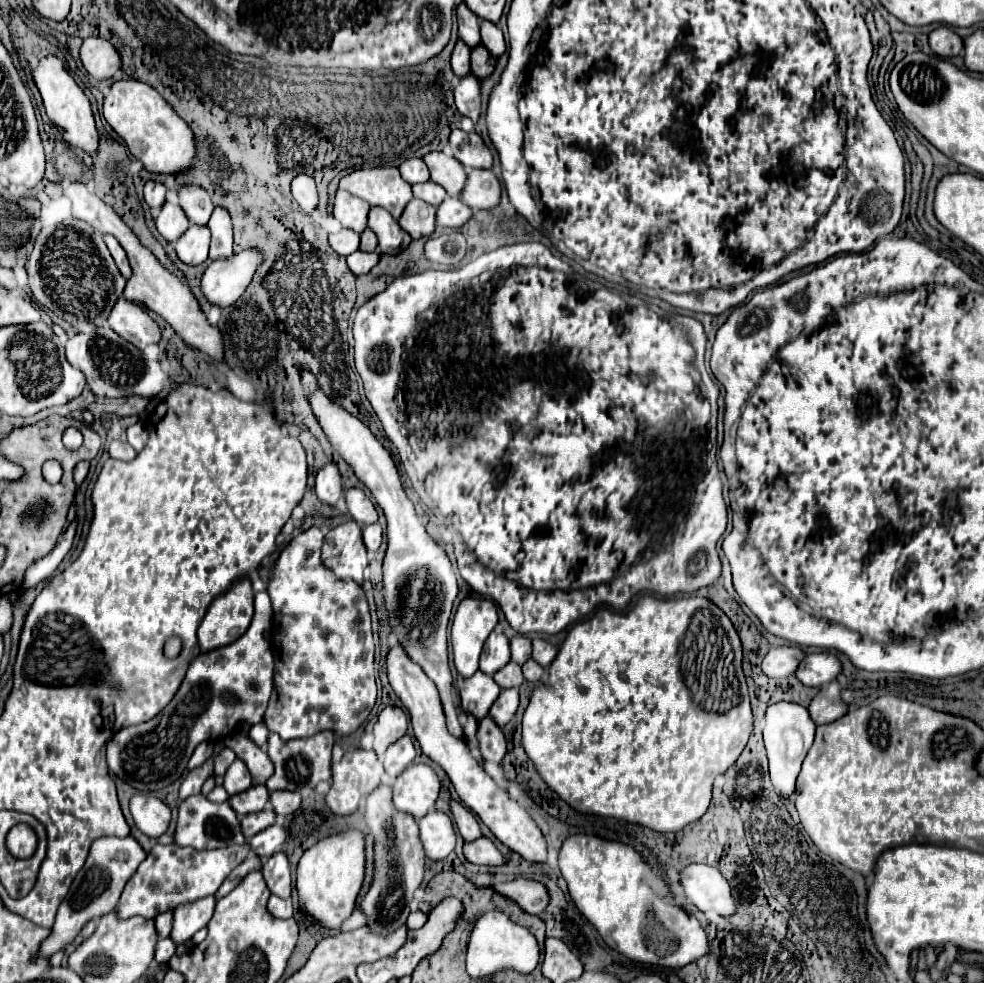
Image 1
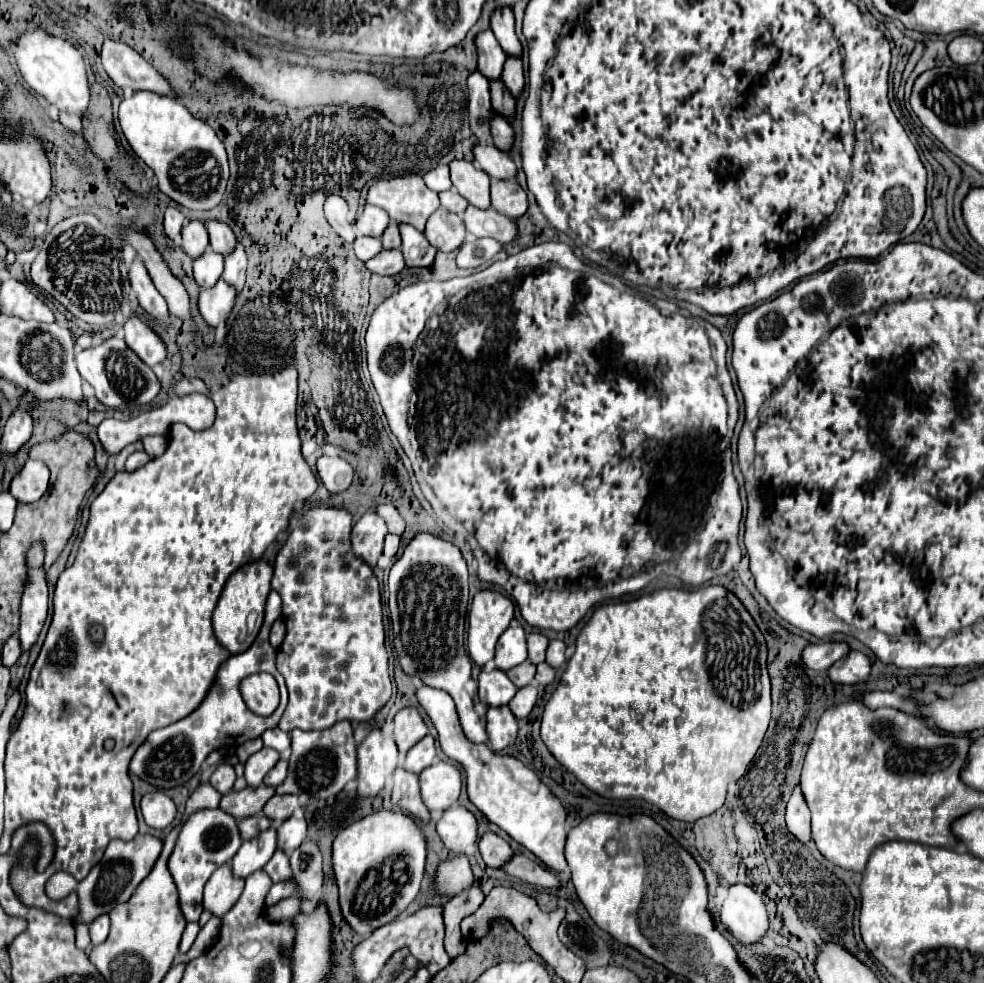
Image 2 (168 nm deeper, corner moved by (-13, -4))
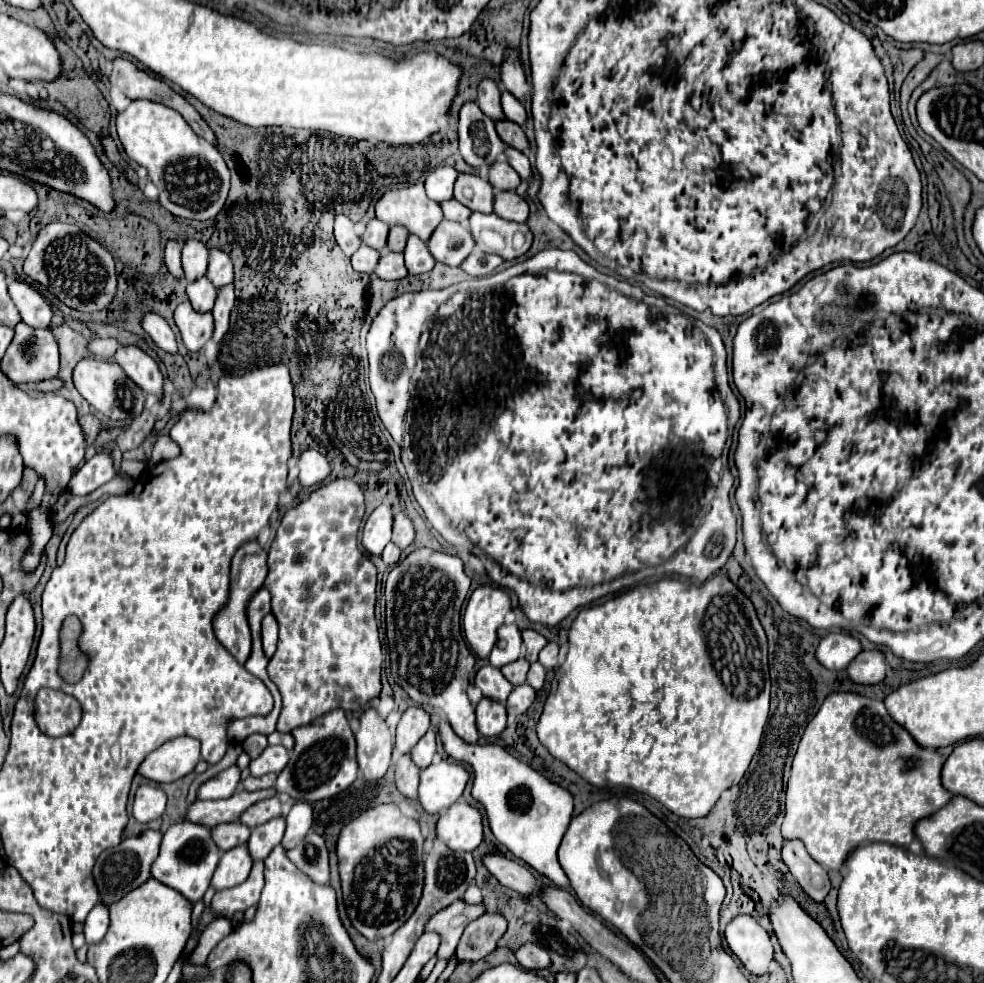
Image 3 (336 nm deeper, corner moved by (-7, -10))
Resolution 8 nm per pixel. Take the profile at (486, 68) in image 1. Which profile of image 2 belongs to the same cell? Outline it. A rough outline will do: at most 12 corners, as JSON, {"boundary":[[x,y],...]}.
{"boundary":[[490,81],[494,111],[506,119],[516,113],[516,99],[502,81]]}

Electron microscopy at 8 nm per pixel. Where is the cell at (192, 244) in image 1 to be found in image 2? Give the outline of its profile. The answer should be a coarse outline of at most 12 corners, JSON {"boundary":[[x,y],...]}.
{"boundary":[[210,249],[194,261],[194,279],[202,289],[218,283],[224,257]]}

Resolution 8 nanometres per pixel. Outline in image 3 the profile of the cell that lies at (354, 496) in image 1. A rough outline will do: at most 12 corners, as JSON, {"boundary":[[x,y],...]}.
{"boundary":[[394,513],[392,543],[406,549],[414,527],[404,513]]}

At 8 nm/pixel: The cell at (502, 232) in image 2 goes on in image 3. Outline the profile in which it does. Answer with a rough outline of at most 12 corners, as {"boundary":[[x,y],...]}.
{"boundary":[[472,213],[476,247],[516,259],[532,245],[526,223]]}

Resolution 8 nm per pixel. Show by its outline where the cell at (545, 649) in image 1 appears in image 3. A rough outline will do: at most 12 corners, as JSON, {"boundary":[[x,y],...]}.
{"boundary":[[548,643],[540,651],[540,663],[546,669],[558,665],[558,643]]}

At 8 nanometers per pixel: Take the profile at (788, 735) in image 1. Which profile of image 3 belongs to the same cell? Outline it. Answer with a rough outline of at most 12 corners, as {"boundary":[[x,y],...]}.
{"boundary":[[784,839],[782,859],[814,901],[830,891],[828,871],[800,839]]}

